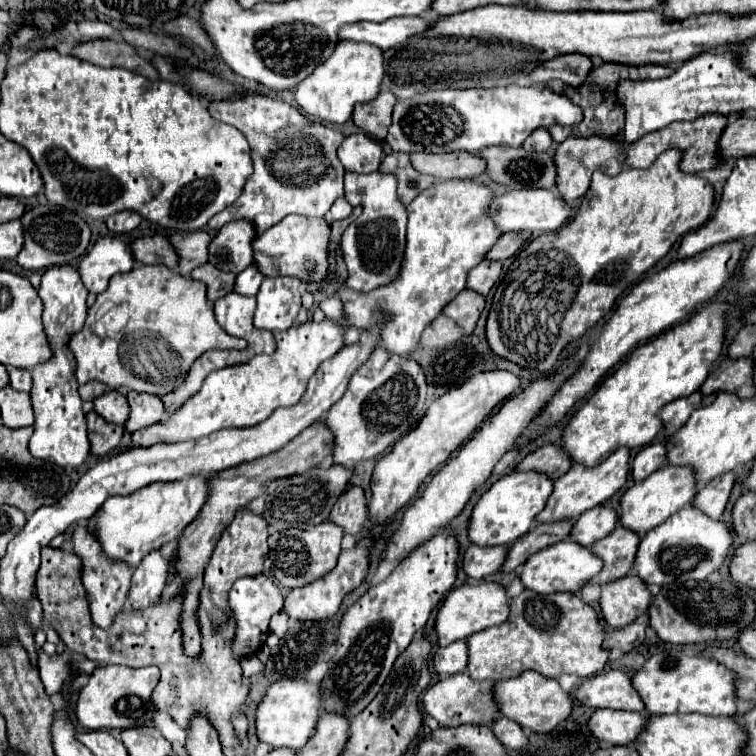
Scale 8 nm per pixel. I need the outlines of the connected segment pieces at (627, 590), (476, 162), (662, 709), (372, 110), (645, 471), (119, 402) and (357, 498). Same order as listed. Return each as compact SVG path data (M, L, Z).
M631 575L611 581L601 591L601 615L611 629L625 627L635 621L637 615L645 613L651 603L651 593L647 585Z
M469 151L443 155L411 153L411 165L419 173L433 175L437 179L473 179L487 169L485 159Z
M671 649L669 655L653 655L635 675L633 687L649 713L703 713L713 717L735 715L735 675L705 655L689 655L681 649Z
M383 89L373 101L369 101L369 105L355 105L353 121L361 131L377 139L383 139L391 125L393 105L395 105L395 95Z
M651 443L651 445L643 447L635 455L635 459L631 463L631 477L633 477L633 481L643 481L653 471L657 471L663 463L665 463L665 445Z
M115 391L93 399L93 405L95 405L95 411L109 423L125 425L125 421L129 419L129 403L123 395Z
M351 485L335 503L331 521L343 527L345 533L357 535L367 523L367 497L361 487Z

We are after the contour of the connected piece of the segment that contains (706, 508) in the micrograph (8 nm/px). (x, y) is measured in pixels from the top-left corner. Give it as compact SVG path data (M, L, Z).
M725 473L721 477L715 477L713 481L701 485L701 489L697 491L697 495L693 499L693 507L701 509L707 517L719 519L727 505L733 483L735 483L735 475Z

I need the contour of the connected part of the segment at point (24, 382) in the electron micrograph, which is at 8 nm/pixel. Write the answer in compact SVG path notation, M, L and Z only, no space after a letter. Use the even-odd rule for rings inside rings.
M9 369L9 377L11 377L11 387L17 389L17 391L25 391L29 393L31 387L33 387L33 377L31 377L31 371L27 369Z

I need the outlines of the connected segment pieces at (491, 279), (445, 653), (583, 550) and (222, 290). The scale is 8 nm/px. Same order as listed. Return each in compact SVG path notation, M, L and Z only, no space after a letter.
M481 261L467 277L467 287L481 293L481 295L487 295L491 291L491 287L495 285L495 281L499 279L501 275L501 267L503 263L501 261Z
M455 641L447 647L439 647L431 659L433 669L437 675L455 675L465 671L467 667L467 645L465 641Z
M565 539L565 541L559 541L555 545L549 545L537 553L533 553L521 573L519 573L519 579L523 583L525 589L529 591L535 591L535 593L557 593L557 591L571 591L571 593L579 593L583 583L597 575L601 571L603 563L599 557L595 557L587 547L581 547L577 545L575 541L571 539Z
M205 263L191 273L193 279L203 281L207 285L207 297L209 301L217 301L219 297L225 297L227 293L233 291L235 285L235 275L233 273L223 273L215 269L211 263Z

